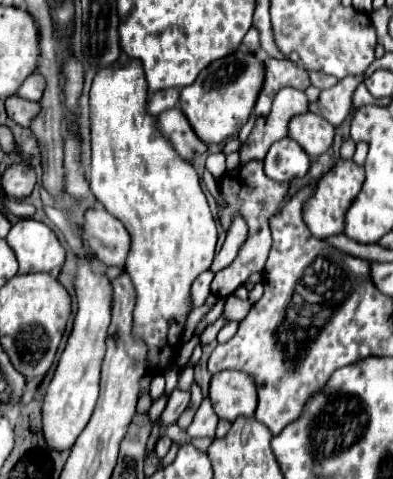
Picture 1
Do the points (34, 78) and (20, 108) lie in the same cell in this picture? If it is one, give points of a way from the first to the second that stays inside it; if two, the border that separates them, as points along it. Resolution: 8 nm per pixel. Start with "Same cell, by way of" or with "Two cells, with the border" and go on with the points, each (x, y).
Two cells, with the border (17, 94), (19, 97), (22, 97), (23, 99), (39, 102)

